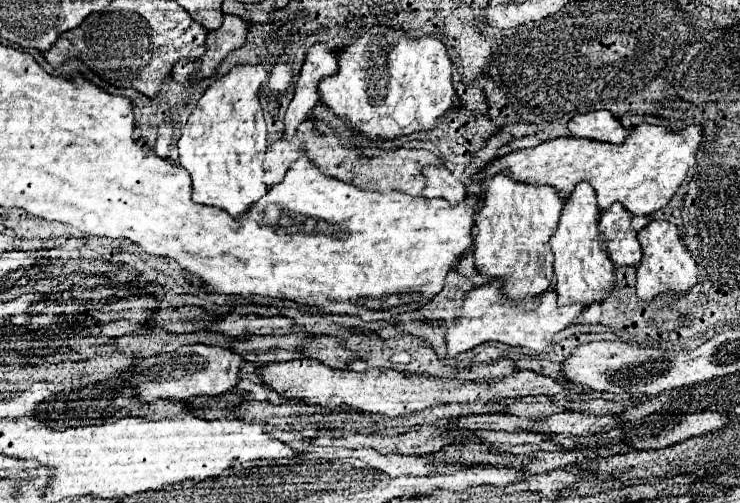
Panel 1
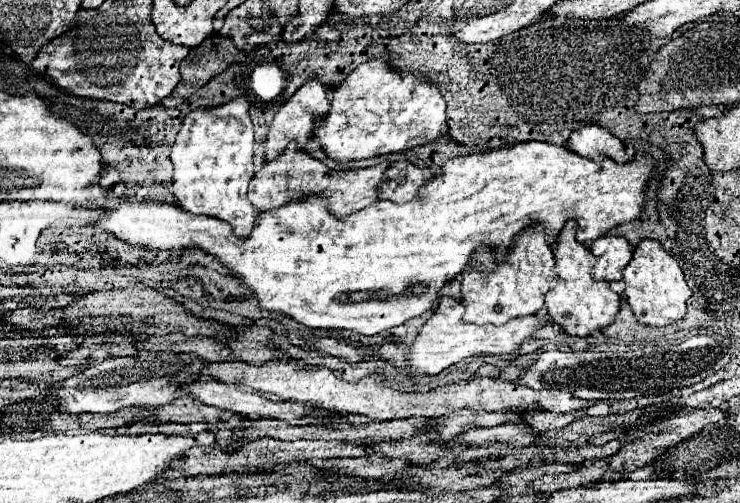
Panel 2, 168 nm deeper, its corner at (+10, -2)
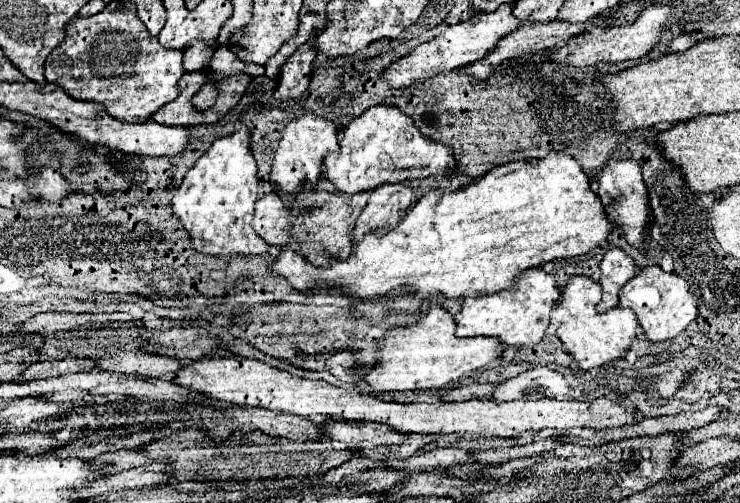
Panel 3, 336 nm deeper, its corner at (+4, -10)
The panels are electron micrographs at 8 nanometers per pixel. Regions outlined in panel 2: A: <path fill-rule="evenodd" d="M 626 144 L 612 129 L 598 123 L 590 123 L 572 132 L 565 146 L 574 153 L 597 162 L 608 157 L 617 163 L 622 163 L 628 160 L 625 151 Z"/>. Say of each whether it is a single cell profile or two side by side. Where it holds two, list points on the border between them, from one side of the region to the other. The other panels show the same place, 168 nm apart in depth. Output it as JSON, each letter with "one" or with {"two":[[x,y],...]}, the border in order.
{"A":"one"}

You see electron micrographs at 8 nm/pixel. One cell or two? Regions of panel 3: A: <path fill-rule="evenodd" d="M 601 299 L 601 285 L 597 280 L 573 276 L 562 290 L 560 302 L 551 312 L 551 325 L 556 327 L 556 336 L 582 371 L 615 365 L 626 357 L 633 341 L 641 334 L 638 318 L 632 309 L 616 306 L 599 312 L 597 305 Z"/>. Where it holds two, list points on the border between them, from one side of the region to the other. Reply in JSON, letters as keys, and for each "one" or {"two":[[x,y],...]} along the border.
{"A":"one"}

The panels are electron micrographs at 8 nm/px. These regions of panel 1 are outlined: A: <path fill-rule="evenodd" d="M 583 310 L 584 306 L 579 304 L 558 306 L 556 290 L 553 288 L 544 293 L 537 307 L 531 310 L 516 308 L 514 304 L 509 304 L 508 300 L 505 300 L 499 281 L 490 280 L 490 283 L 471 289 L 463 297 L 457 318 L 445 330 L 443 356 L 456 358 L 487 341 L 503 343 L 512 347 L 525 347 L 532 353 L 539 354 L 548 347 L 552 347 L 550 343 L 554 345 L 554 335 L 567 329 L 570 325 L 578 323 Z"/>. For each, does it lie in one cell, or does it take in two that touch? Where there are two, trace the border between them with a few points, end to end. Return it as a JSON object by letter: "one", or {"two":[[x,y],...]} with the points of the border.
{"A":"one"}

